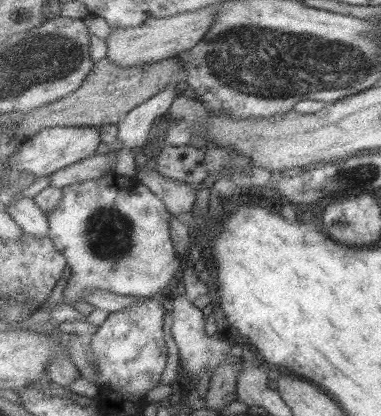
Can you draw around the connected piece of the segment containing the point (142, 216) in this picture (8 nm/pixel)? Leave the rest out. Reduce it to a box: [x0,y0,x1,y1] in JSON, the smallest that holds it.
[45,167,184,305]

